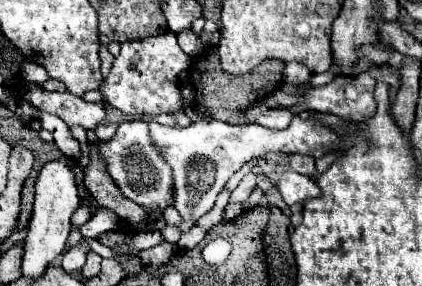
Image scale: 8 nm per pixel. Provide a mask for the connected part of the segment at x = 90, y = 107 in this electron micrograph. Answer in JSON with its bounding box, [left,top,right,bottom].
[23,83,105,129]

